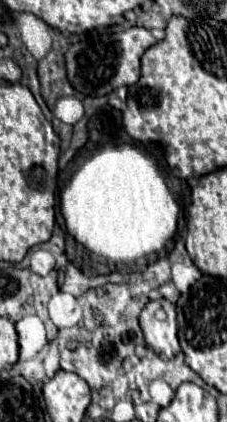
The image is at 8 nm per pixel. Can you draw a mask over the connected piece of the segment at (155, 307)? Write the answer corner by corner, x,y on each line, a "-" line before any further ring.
151,300
141,310
141,330
145,334
147,344
161,356
177,356
181,352
177,340
177,320
175,320
175,304
169,300

